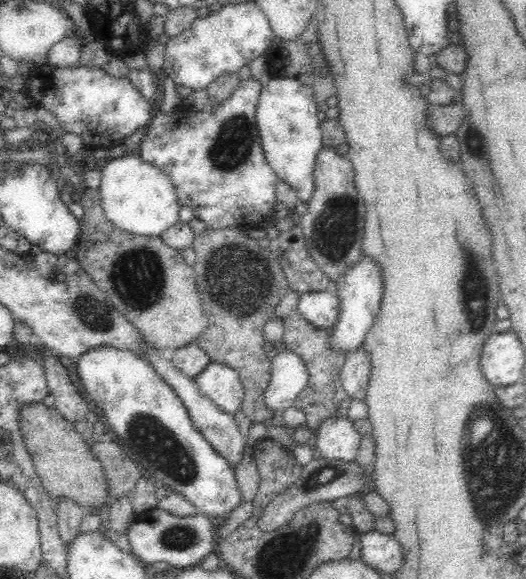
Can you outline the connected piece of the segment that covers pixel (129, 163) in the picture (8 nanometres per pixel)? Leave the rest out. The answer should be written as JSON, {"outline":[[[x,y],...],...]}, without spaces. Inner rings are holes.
{"outline":[[[135,153],[118,159],[108,159],[100,171],[100,186],[97,190],[101,194],[105,216],[123,231],[160,237],[163,231],[179,221],[180,203],[175,186],[163,171],[145,163]]]}

